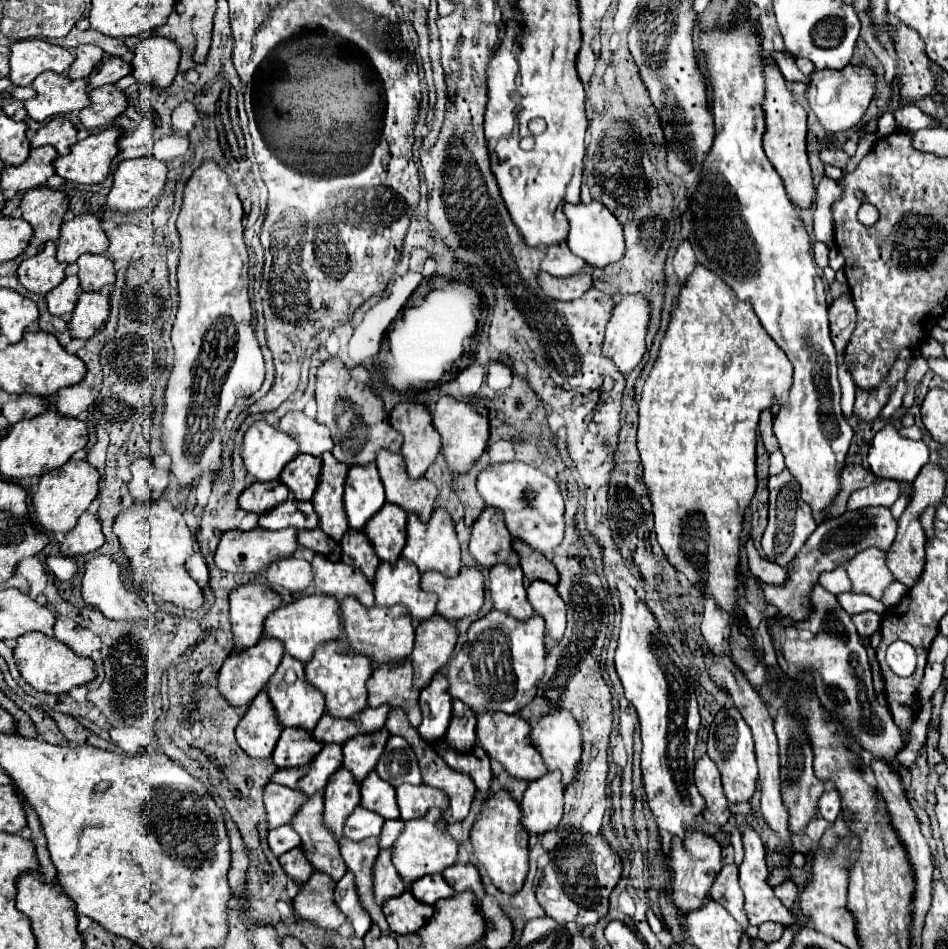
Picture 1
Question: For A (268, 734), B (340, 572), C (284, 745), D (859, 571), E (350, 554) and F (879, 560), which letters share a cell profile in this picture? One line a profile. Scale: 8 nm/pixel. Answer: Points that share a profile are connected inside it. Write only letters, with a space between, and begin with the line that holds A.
A
B
C
D F
E

